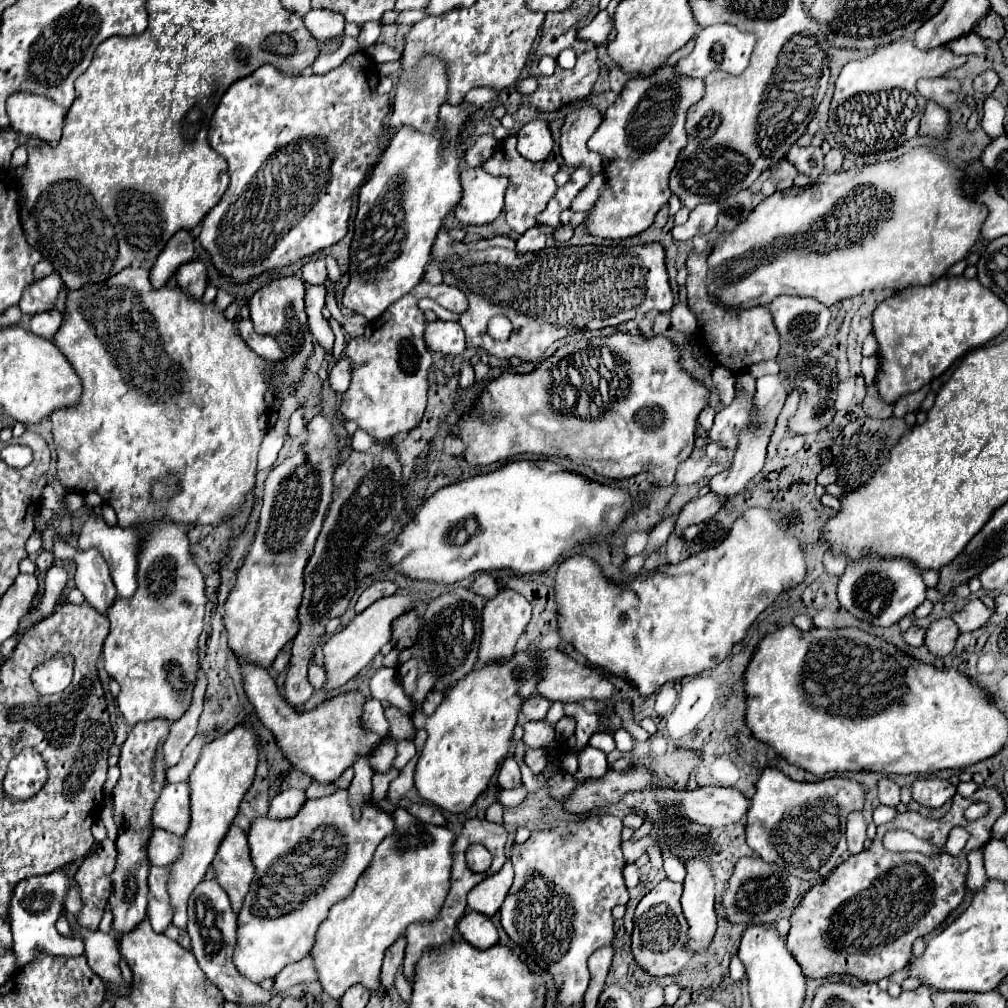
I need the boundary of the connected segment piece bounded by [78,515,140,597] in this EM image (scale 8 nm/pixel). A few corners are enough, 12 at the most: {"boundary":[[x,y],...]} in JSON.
{"boundary":[[84,523],[78,549],[96,547],[120,597],[136,591],[140,527]]}

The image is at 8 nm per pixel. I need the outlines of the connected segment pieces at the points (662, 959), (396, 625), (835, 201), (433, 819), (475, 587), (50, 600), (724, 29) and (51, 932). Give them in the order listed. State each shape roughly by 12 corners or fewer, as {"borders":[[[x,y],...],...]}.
{"borders":[[[660,881],[636,907],[632,957],[652,977],[692,959],[682,885]],[[416,611],[392,623],[392,645],[400,651],[418,639]],[[930,147],[766,197],[712,299],[928,285],[988,209]],[[412,803],[408,811],[420,821],[444,825],[442,811],[434,805]],[[480,573],[472,591],[488,601],[498,593],[496,581]],[[62,565],[48,569],[44,597],[42,619],[54,611],[60,591],[66,587],[68,573]],[[730,23],[704,27],[676,63],[704,79],[716,69],[740,75],[756,37]],[[66,867],[20,881],[10,903],[16,971],[40,953],[76,957],[56,931]]]}

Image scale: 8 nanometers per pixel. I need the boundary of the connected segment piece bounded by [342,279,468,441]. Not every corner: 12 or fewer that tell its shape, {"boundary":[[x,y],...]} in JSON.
{"boundary":[[422,279],[366,325],[344,355],[342,413],[376,441],[426,409],[430,297],[464,313],[466,295]]}

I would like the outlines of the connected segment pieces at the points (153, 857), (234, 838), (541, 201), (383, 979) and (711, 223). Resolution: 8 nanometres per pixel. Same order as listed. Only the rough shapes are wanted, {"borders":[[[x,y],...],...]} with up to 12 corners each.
{"borders":[[[154,829],[150,865],[168,867],[180,859],[182,837]],[[230,827],[212,865],[232,911],[254,877],[248,839]],[[516,137],[482,167],[508,177],[506,221],[516,235],[534,227],[558,189],[558,163],[530,163]],[[404,937],[386,951],[382,965],[384,991],[394,987],[396,971],[404,959]],[[700,203],[672,237],[688,241],[716,227],[718,203]]]}

